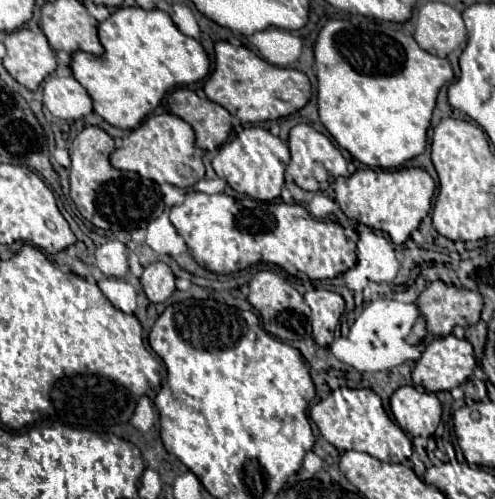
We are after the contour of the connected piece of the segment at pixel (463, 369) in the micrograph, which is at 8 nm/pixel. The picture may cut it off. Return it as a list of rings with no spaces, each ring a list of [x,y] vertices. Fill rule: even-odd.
[[[453,334],[445,336],[445,338],[435,338],[427,348],[425,354],[417,360],[415,368],[413,368],[413,382],[429,392],[439,392],[439,390],[451,390],[455,386],[459,386],[461,382],[465,382],[473,370],[475,370],[475,352],[471,342],[467,342],[465,338],[459,340]]]

